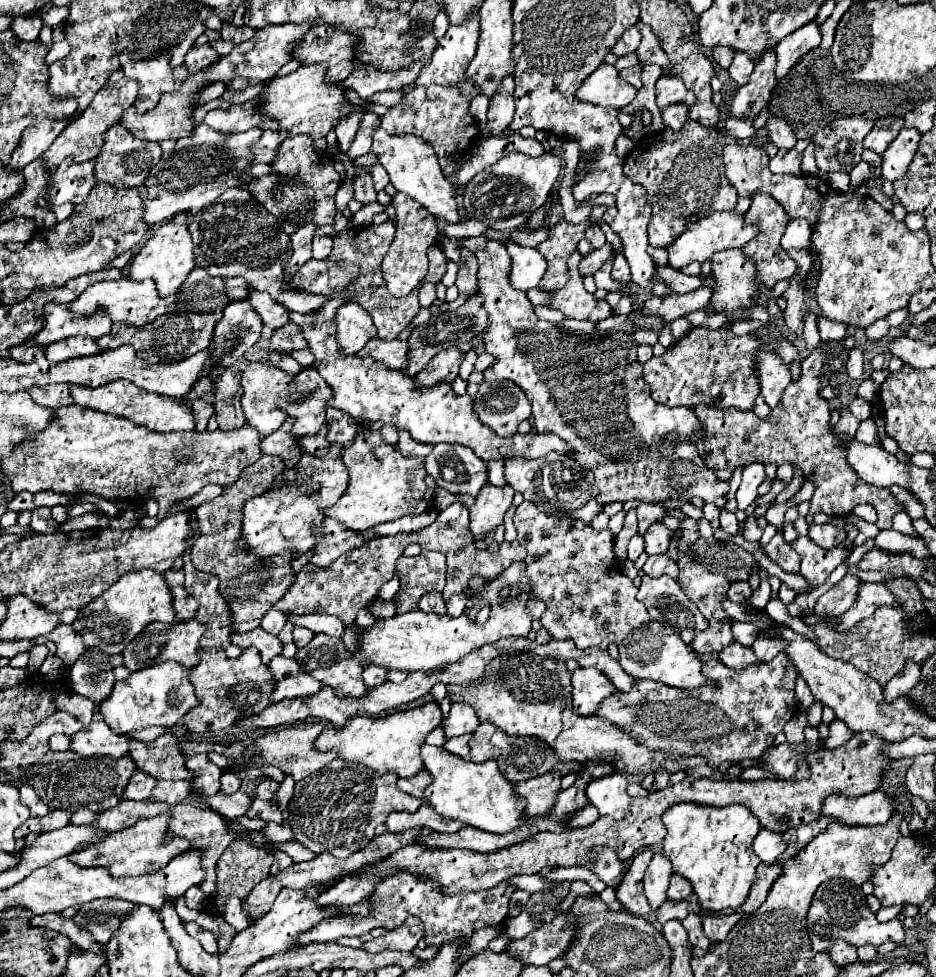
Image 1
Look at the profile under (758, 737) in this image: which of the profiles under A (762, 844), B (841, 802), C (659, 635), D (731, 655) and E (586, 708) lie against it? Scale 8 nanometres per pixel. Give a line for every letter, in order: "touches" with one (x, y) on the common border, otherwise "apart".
A: apart
B: apart
C: touches (680, 688)
D: touches (738, 668)
E: touches (605, 700)

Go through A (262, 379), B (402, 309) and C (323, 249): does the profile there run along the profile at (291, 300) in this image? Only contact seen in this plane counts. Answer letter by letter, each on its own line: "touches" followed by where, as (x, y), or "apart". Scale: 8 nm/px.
A: apart
B: touches (310, 292)
C: apart

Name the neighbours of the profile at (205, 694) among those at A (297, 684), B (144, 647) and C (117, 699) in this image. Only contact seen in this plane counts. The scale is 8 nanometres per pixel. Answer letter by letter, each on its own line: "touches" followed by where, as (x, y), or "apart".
A: touches (275, 682)
B: touches (199, 659)
C: touches (195, 692)

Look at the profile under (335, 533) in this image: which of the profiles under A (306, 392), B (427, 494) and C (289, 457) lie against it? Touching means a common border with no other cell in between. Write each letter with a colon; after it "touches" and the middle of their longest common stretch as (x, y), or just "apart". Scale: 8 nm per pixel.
A: apart
B: touches (344, 524)
C: apart

